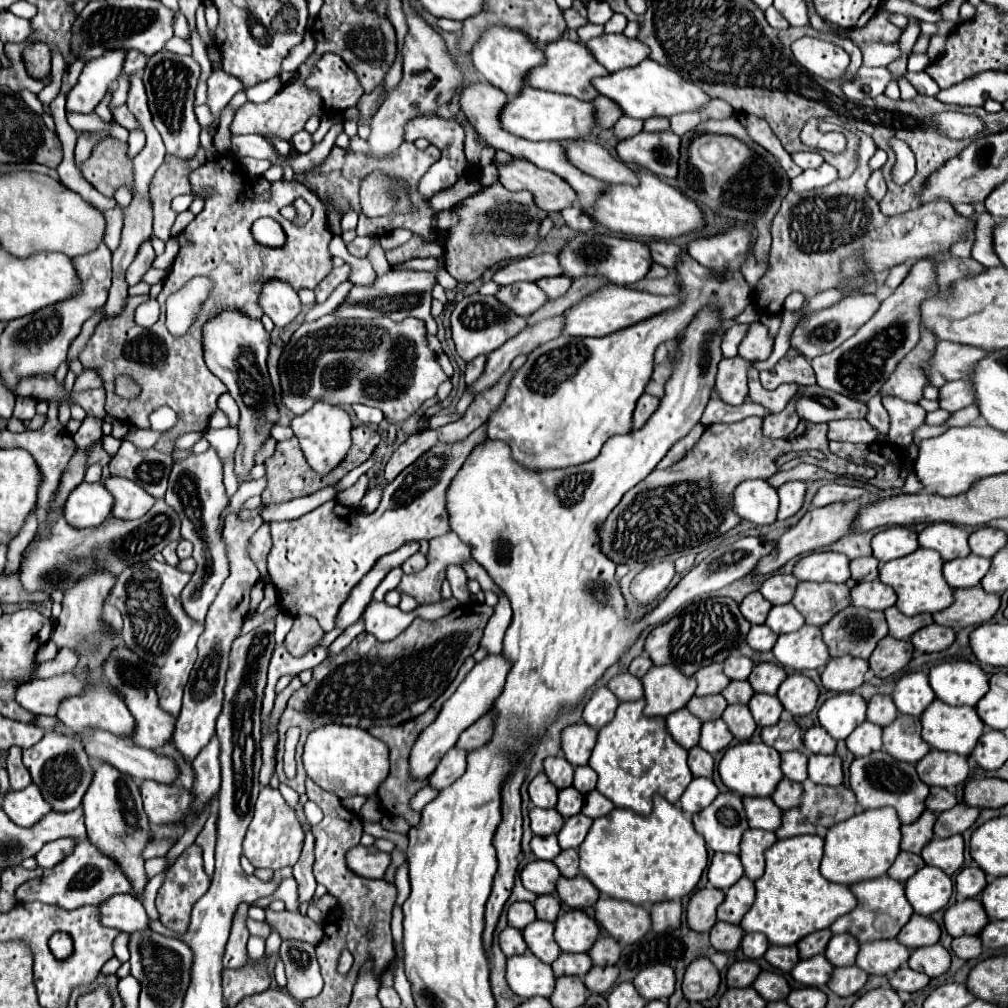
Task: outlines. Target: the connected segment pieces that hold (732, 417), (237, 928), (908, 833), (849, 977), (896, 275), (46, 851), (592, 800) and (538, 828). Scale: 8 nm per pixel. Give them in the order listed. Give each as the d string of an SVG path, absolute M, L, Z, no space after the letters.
M709 401L703 417L701 417L701 423L703 425L711 425L711 423L737 423L745 417L751 417L751 415L757 415L757 417L767 417L771 415L771 411L763 409L761 405L757 403L751 403L751 401L745 401L743 405L729 405L729 403L723 403L723 401Z
M241 905L235 913L235 919L233 919L230 936L225 947L225 953L223 956L224 968L239 969L245 965L247 957L247 939L249 939L249 931L247 925L245 925L245 919L247 919L247 909L249 905Z
M923 811L921 817L911 825L901 825L901 851L921 853L921 849L933 839L933 825L937 815Z
M851 965L851 967L835 967L833 969L833 975L827 983L827 987L841 995L841 997L847 997L847 995L853 995L857 993L867 981L867 973L863 973L857 965Z
M901 263L897 267L891 267L889 269L889 275L885 279L885 285L891 287L891 289L895 289L903 281L903 277L909 273L909 269L911 269L911 263Z
M57 839L57 841L51 841L51 843L43 845L43 849L35 855L35 859L37 859L39 867L55 867L67 855L71 855L75 845L77 845L77 839Z
M593 789L593 791L587 793L587 797L585 797L585 805L583 805L581 813L587 815L587 817L591 817L591 819L597 819L597 817L603 817L603 815L611 813L613 807L615 807L615 805L613 805L607 797L603 797L599 791Z
M533 807L533 809L529 809L529 819L531 819L533 835L541 835L541 837L559 833L559 829L565 823L565 819L559 815L557 809L539 809L539 807Z

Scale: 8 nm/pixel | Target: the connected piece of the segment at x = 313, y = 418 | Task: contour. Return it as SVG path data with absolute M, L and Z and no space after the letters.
M315 403L313 409L309 409L307 413L291 421L291 429L295 431L295 437L299 439L299 445L305 453L307 463L319 475L331 473L347 457L351 449L351 419L349 419L349 413L343 411L341 407L333 407L327 403Z

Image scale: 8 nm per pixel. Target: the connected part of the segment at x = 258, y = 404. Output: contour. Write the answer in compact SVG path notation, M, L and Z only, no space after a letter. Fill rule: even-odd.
M221 313L219 317L213 317L207 325L203 325L203 347L207 367L225 383L229 395L241 409L237 429L243 445L245 469L251 469L255 465L255 453L271 437L271 427L279 419L279 409L273 399L275 391L267 373L269 345L271 337L265 331L263 323L259 319L243 317L241 313Z

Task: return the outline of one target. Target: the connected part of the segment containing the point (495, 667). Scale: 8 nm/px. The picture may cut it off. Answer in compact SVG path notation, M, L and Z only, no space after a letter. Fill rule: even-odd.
M503 653L497 655L487 655L483 661L475 663L475 667L467 673L467 677L463 679L463 683L459 685L459 689L453 693L451 699L445 701L439 717L419 735L417 743L413 745L409 763L411 763L411 777L415 779L423 779L429 773L435 771L435 767L439 765L441 757L457 743L459 735L473 725L479 717L483 717L485 713L491 711L491 707L495 705L495 699L501 695L503 685L505 685L505 677L511 669L511 661L501 657Z

